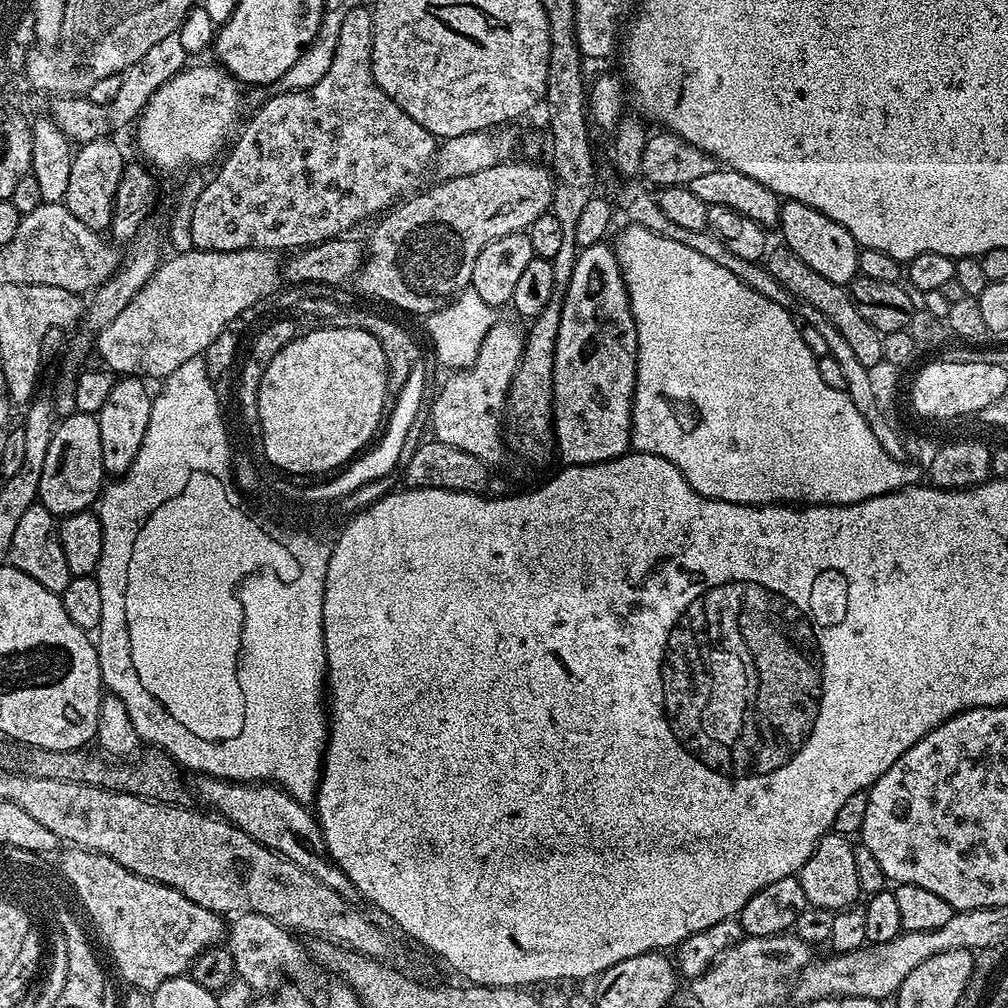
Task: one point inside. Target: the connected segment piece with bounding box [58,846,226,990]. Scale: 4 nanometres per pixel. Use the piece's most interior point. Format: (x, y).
(154, 932)

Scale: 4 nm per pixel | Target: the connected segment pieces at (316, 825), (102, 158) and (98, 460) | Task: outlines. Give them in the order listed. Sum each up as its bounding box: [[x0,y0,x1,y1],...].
[[195,774,357,902],[63,137,126,233],[39,411,106,518]]

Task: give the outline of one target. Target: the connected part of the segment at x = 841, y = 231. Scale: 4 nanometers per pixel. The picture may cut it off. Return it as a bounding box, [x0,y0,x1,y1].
[778,200,861,286]

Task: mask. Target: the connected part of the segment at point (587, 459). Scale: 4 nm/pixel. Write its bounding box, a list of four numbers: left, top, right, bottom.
[553,243,638,465]

